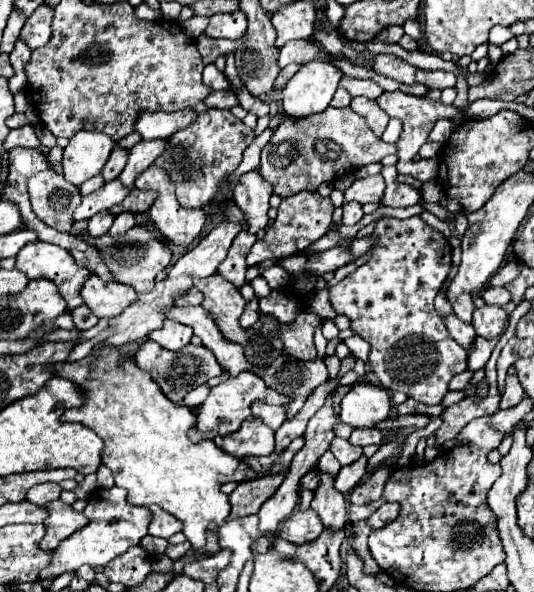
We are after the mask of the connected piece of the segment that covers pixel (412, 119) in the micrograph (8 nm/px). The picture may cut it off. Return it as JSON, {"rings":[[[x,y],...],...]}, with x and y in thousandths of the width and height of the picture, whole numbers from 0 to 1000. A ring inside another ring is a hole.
{"rings":[[[740,152],[740,155],[717,155],[702,176],[710,182],[717,182],[732,199],[747,199],[755,206],[755,223],[751,223],[751,236],[742,242],[743,247],[743,289],[747,294],[762,294],[762,297],[773,297],[781,304],[792,304],[800,307],[815,302],[820,297],[822,277],[815,270],[785,270],[785,274],[773,274],[773,264],[785,257],[785,250],[792,247],[796,233],[803,230],[803,223],[811,220],[815,206],[822,199],[837,199],[852,209],[860,206],[871,206],[875,199],[875,182],[856,182],[848,176],[830,176],[826,169],[807,169],[807,166],[788,166],[788,162],[773,162],[773,159],[758,159],[751,152]]]}

